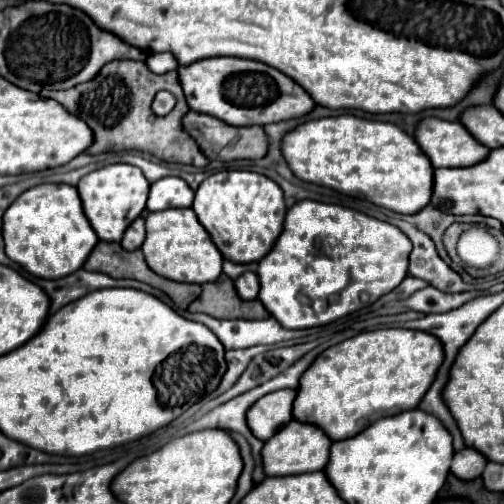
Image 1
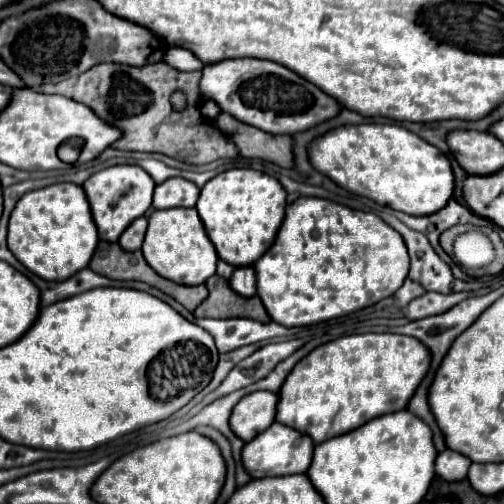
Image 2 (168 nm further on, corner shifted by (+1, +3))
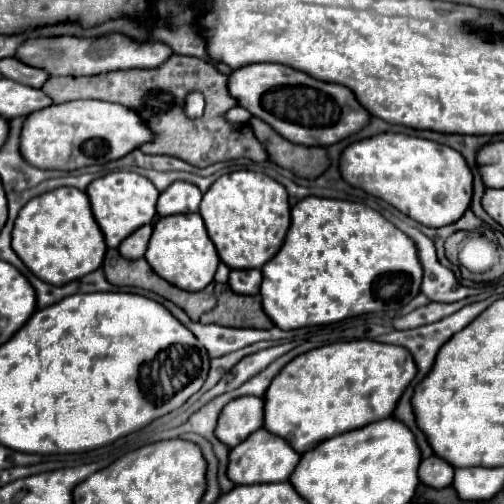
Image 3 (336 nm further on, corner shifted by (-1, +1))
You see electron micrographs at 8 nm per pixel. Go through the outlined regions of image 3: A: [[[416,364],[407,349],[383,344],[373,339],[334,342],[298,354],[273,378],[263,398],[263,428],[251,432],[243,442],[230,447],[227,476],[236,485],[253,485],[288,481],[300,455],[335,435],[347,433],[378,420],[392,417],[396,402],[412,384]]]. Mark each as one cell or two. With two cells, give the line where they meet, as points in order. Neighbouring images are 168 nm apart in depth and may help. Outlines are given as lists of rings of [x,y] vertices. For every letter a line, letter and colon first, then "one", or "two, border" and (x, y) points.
A: two, border (262, 428), (282, 437), (300, 454)

